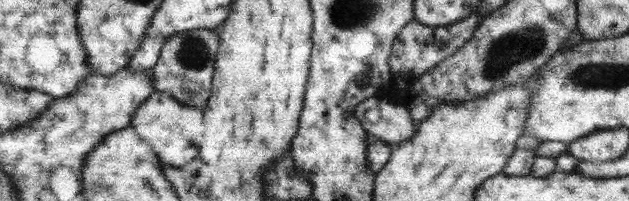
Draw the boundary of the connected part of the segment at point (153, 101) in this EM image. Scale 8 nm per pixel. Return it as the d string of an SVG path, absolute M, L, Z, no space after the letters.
M160 91L151 92L144 102L140 103L134 114L131 116L129 125L133 131L150 146L151 151L158 157L158 160L164 166L173 166L180 168L183 164L188 164L198 152L196 148L202 148L204 144L200 144L198 140L202 140L202 111L195 106L180 104L174 100L172 96L166 96L166 93Z

